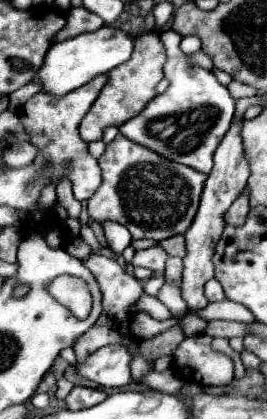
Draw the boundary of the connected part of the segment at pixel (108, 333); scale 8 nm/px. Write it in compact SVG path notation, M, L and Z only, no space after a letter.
M91 255L87 261L83 261L85 267L91 269L91 273L97 277L99 285L101 285L101 293L103 293L103 311L105 311L105 317L101 317L95 327L91 327L91 331L83 333L83 337L79 337L73 345L75 353L77 353L77 363L83 363L91 353L95 353L97 349L105 347L105 345L113 345L113 343L123 343L129 347L131 355L133 355L133 361L131 361L131 375L133 375L133 381L141 381L143 375L147 375L151 371L151 365L139 355L137 351L137 341L131 337L131 331L129 331L129 307L135 305L139 301L139 297L145 293L143 291L143 285L133 277L129 275L117 261L113 259L107 259L107 257L101 257L101 255Z

